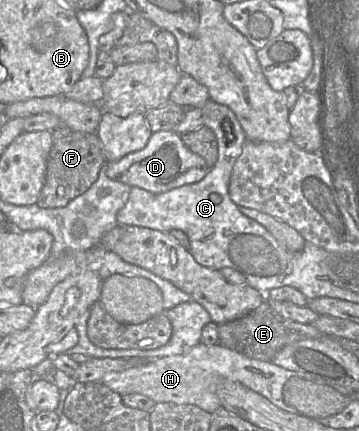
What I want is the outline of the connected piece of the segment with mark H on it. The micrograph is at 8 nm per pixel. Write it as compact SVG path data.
M202 342L185 353L160 357L154 361L121 372L107 373L102 383L120 395L142 394L151 398L155 403L172 402L177 404L191 404L216 414L221 410L219 398L216 394L218 378L228 378L237 381L249 389L261 394L277 407L295 414L296 409L287 405L285 389L288 381L294 384L297 377L307 377L286 368L280 367L271 361L261 361L246 357L220 344L205 345Z

